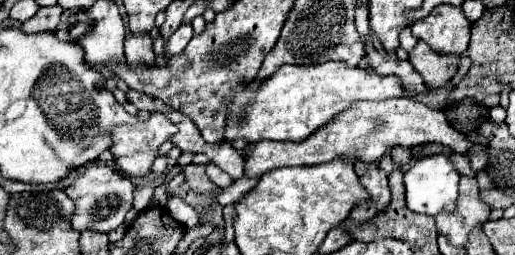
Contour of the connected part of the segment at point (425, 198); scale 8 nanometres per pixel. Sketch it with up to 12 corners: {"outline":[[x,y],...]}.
{"outline":[[426,156],[404,174],[412,212],[454,210],[458,178],[448,156]]}

